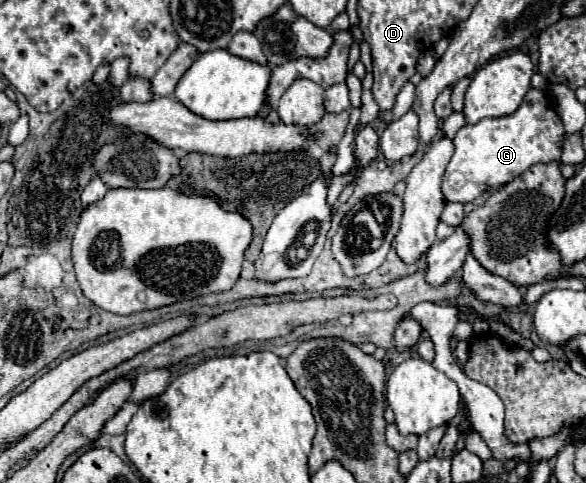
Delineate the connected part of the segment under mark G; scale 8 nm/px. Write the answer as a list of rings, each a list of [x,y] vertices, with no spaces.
[[[530,89],[518,111],[508,117],[482,119],[476,125],[464,125],[454,137],[454,155],[442,179],[446,201],[474,201],[484,191],[510,183],[534,163],[560,161],[562,137],[562,123],[552,109],[550,95],[542,89]]]

